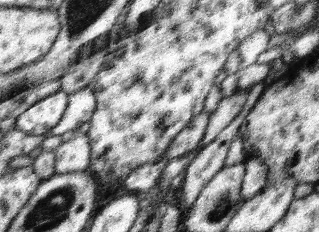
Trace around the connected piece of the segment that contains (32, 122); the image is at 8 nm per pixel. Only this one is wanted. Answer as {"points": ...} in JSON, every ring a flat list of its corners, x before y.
{"points":[[62,90,27,110,18,119,17,127,33,135,52,134,59,129,69,105,70,94]]}

